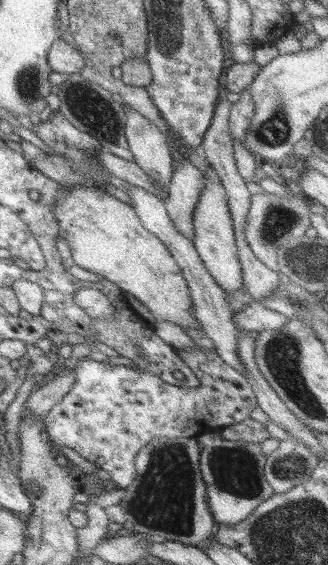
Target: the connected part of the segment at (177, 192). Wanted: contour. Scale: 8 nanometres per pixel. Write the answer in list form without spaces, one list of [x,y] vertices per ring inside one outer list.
[[[187,160],[175,166],[167,185],[167,199],[163,201],[165,210],[175,228],[188,239],[193,236],[192,212],[199,201],[203,185],[205,178],[201,176],[201,171]]]

